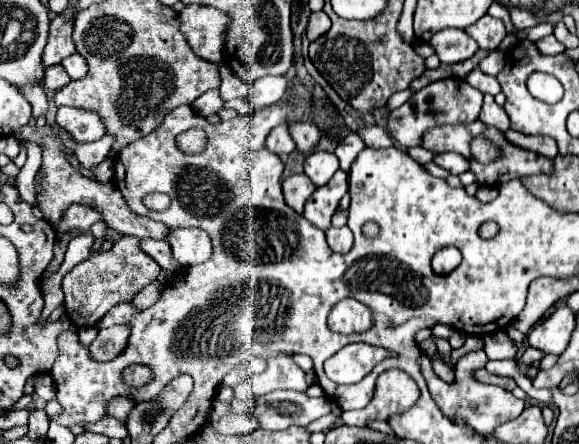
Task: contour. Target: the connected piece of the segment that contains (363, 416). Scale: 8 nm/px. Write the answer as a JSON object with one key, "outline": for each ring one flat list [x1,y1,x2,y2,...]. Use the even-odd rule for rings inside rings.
{"outline":[[387,370,377,378,377,388,371,404,357,412,345,412,341,418,347,426,369,426,371,420,385,422,395,416,407,412,417,404,421,392,413,378,409,378,401,370]]}

